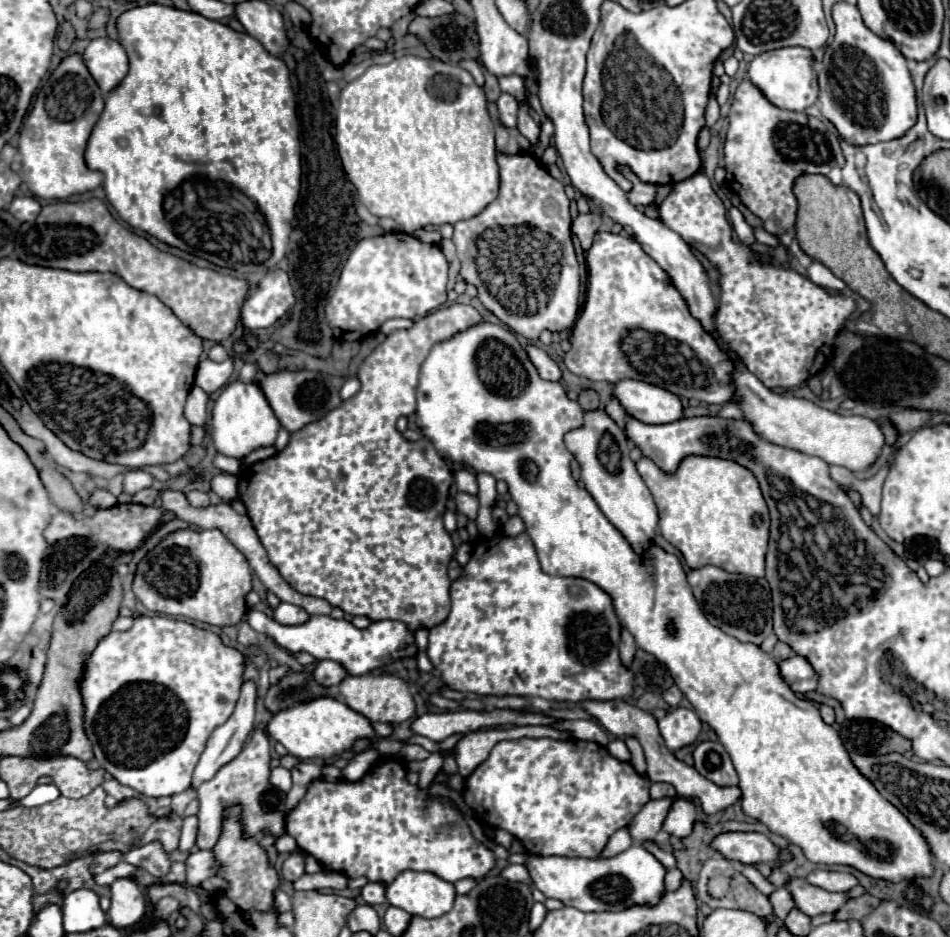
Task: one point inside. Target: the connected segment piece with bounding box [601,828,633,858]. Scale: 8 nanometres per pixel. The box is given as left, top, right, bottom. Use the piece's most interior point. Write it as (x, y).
(621, 840)

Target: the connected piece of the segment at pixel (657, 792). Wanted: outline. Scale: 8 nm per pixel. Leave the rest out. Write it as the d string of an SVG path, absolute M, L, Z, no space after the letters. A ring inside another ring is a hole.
M651 784L651 798L673 798L677 796L675 788L671 784Z

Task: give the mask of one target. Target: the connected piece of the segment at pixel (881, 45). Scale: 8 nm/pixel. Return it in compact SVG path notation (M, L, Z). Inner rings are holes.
M837 2L833 6L833 20L837 26L833 42L825 50L823 70L819 72L819 106L821 114L833 122L837 132L851 144L877 144L903 136L917 122L917 98L915 86L907 68L907 62L891 42L873 34L865 24L855 4Z

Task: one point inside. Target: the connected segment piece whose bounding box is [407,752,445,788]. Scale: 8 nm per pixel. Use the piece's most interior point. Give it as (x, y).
(428, 768)

